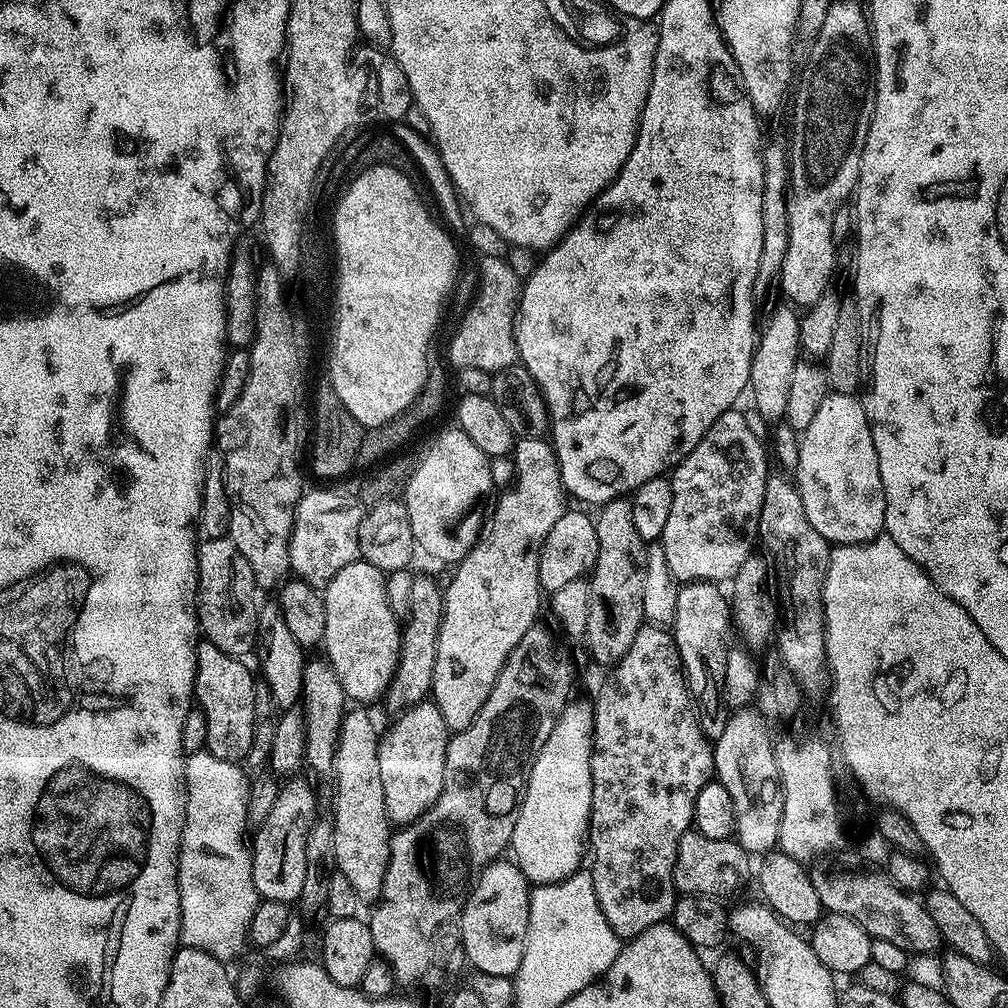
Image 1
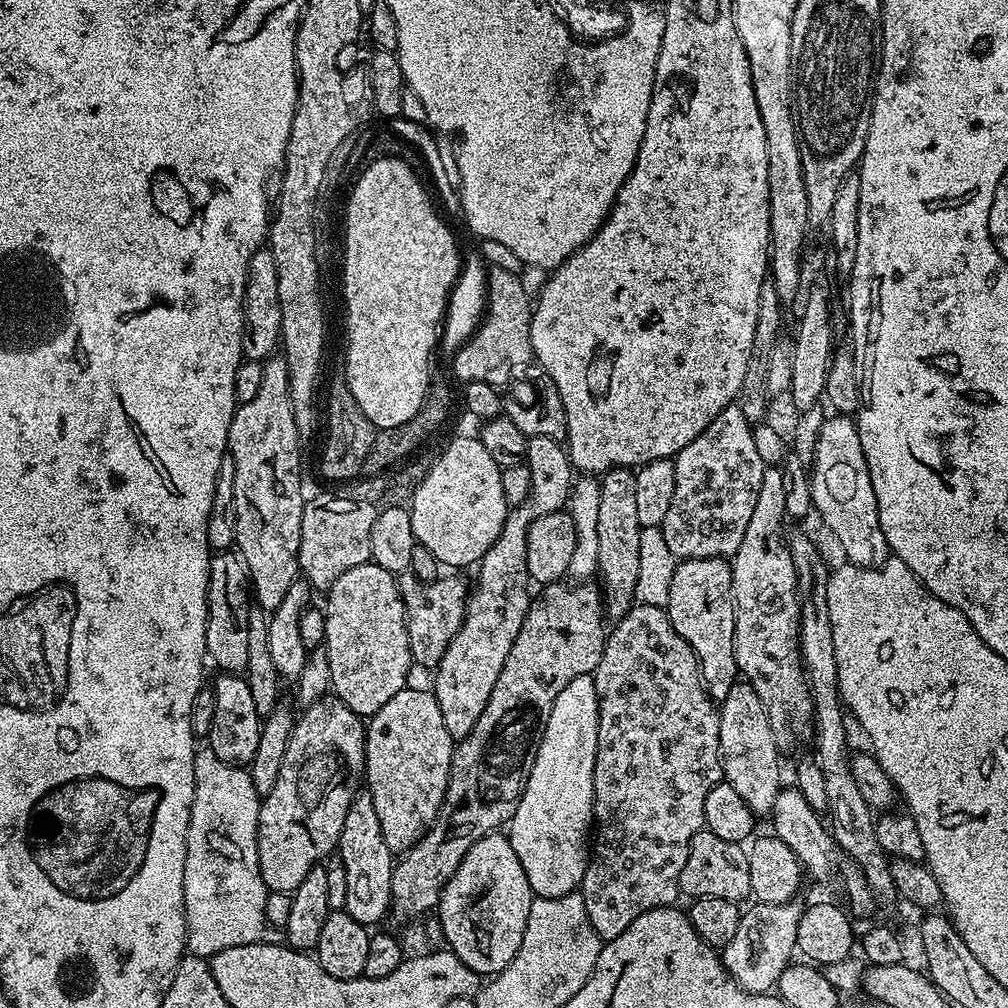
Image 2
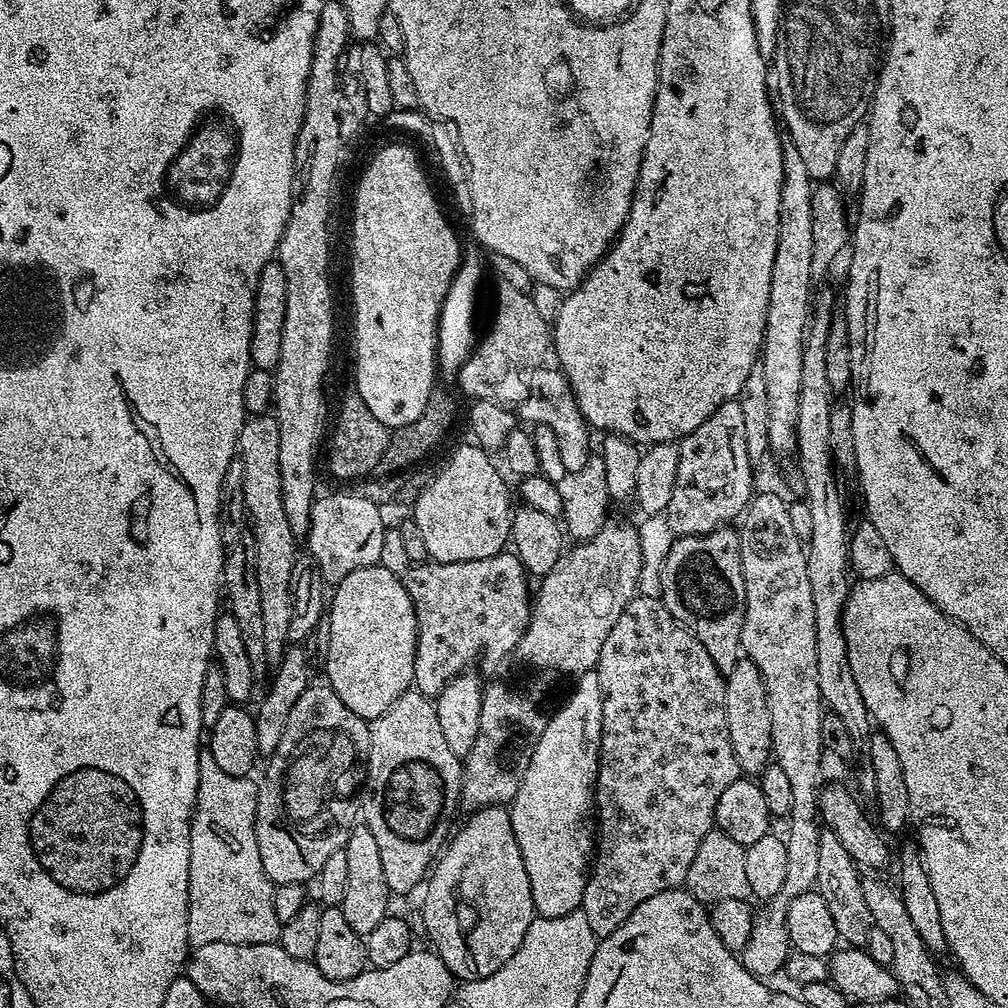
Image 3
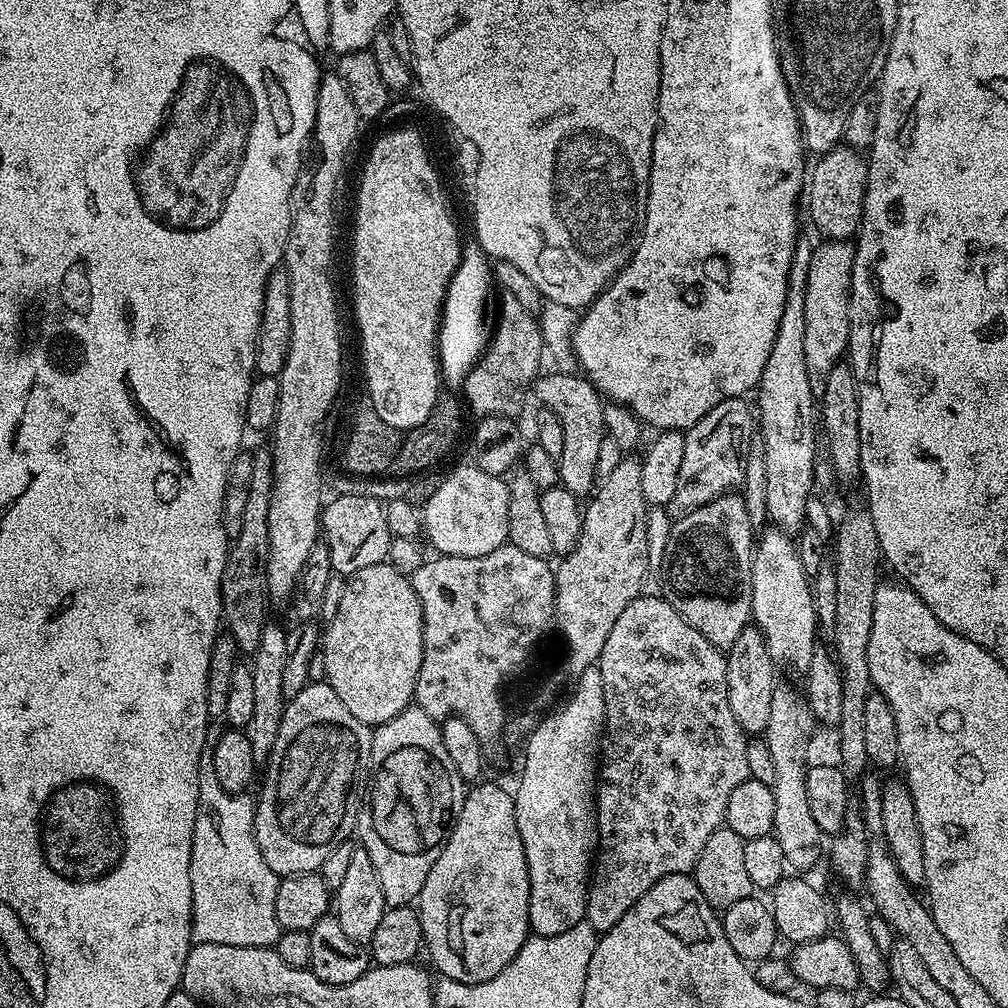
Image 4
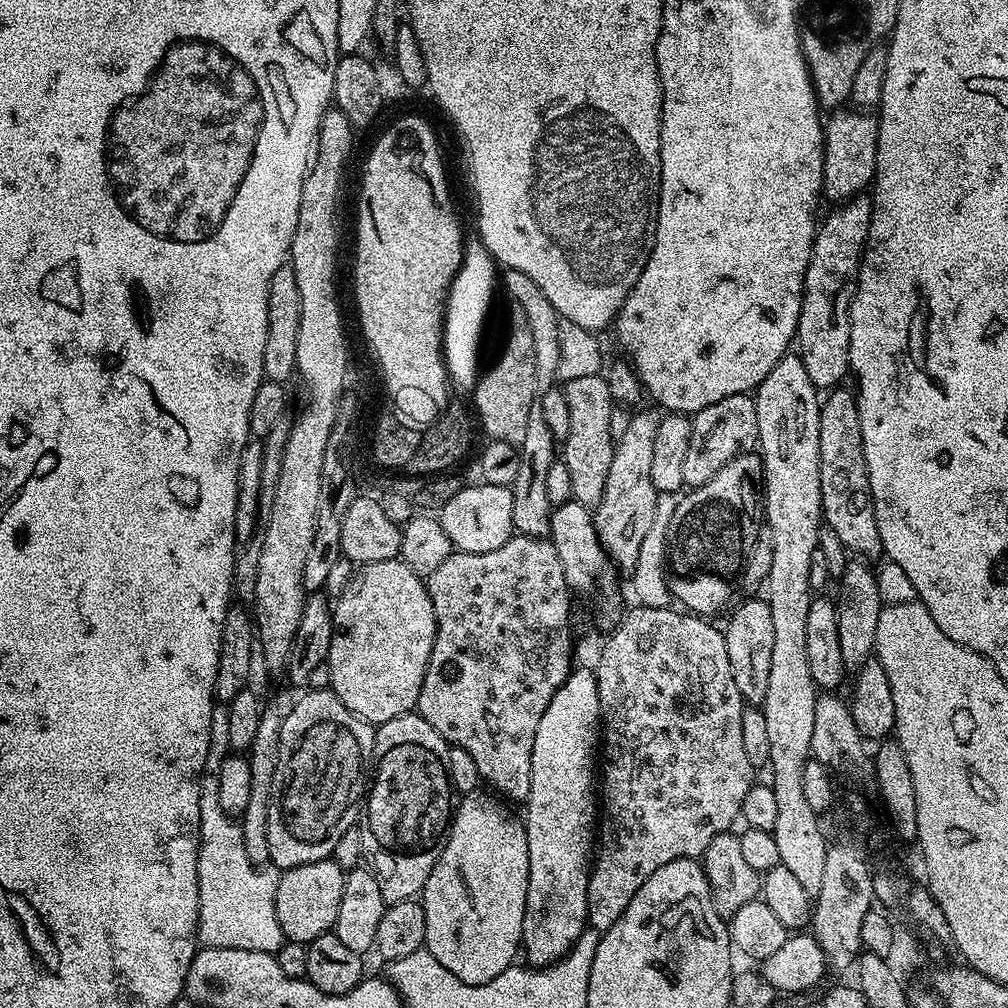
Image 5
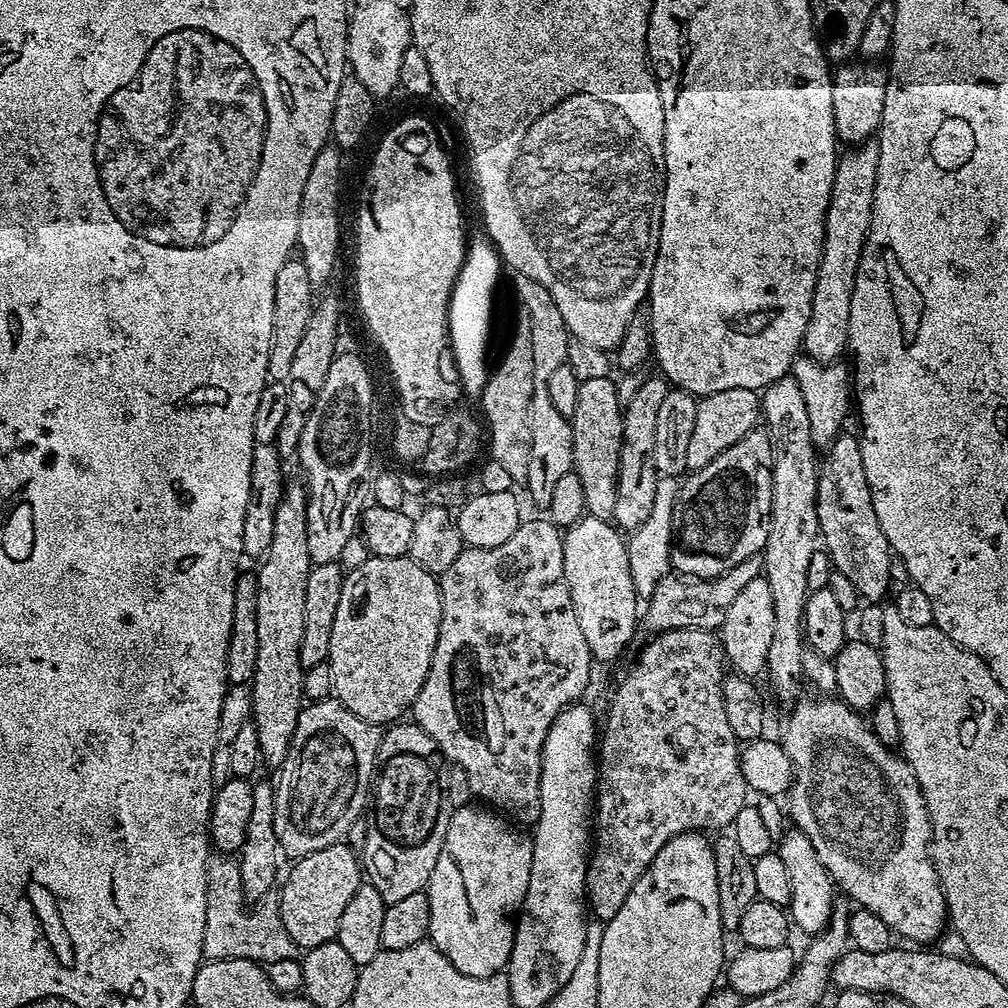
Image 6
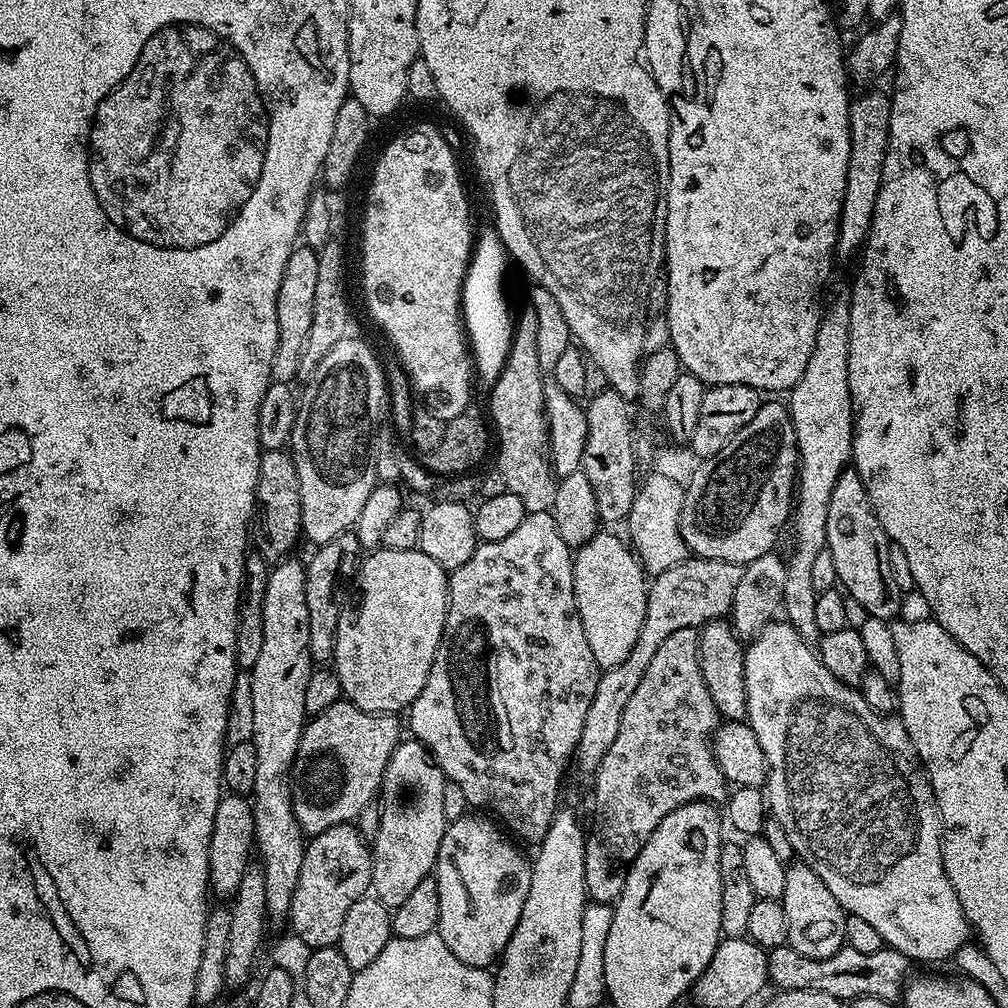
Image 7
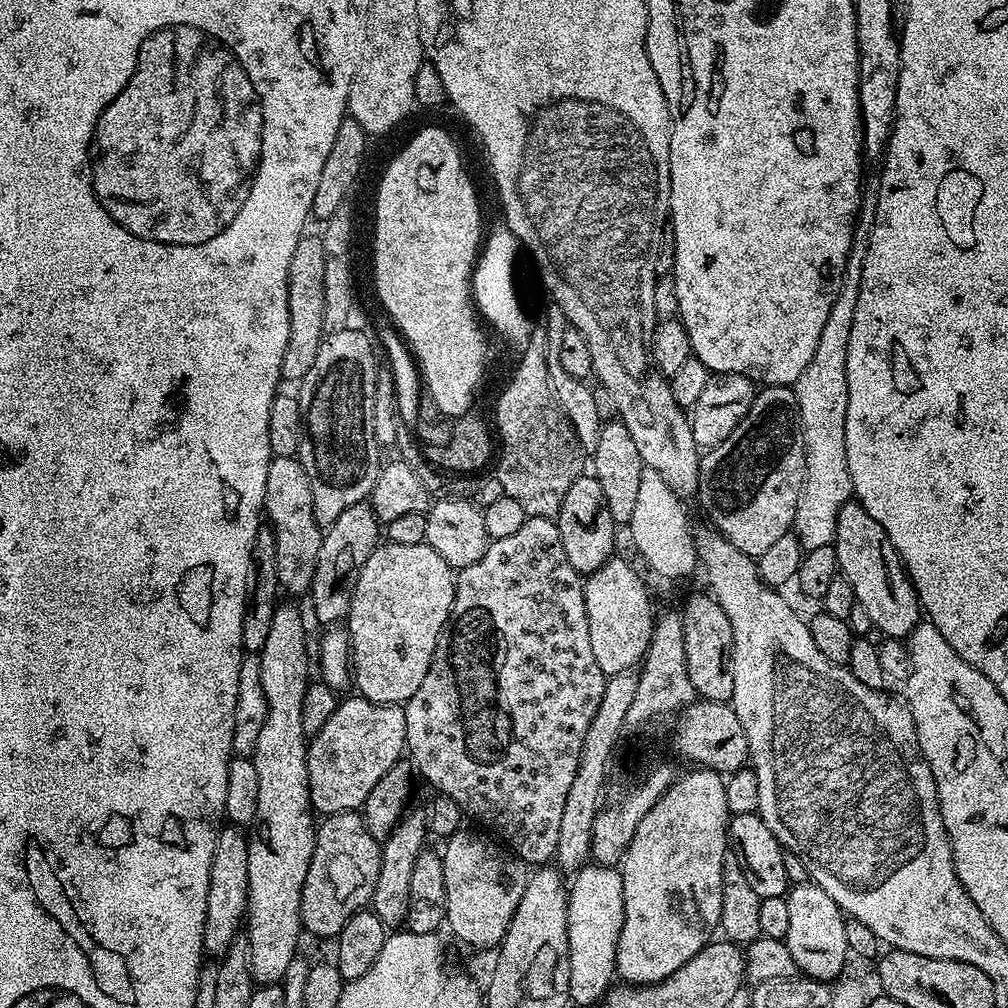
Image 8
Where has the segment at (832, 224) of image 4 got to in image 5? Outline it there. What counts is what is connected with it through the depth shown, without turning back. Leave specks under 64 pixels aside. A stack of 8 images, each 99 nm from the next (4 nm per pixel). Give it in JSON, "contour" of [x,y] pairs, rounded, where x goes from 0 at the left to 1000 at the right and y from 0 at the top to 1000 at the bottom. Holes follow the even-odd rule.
{"contour":[[[833,107],[829,110],[826,110],[822,115],[824,115],[823,119],[818,122],[817,126],[817,149],[816,149],[816,185],[814,187],[814,191],[816,195],[821,198],[825,198],[824,200],[836,200],[844,197],[846,194],[852,193],[858,187],[856,187],[860,182],[861,184],[868,178],[869,174],[869,163],[870,163],[870,129],[872,127],[872,122],[870,118],[859,111],[854,111],[851,109],[839,109],[840,107]]]}

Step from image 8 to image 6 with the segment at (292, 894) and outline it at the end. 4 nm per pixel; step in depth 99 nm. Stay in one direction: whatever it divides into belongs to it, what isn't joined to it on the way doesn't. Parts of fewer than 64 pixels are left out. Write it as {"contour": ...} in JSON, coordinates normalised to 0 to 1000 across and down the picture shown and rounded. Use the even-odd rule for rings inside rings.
{"contour":[[[287,479],[283,483],[280,494],[276,498],[276,506],[272,510],[272,534],[268,538],[268,546],[260,553],[259,563],[254,567],[256,581],[256,661],[252,665],[252,673],[248,680],[250,685],[249,717],[256,724],[256,740],[258,752],[270,764],[277,763],[284,752],[288,732],[292,732],[292,724],[296,720],[296,708],[303,697],[301,673],[303,664],[298,656],[300,641],[300,625],[304,621],[304,573],[308,569],[311,558],[304,542],[304,502],[306,501],[306,485],[301,479]]]}

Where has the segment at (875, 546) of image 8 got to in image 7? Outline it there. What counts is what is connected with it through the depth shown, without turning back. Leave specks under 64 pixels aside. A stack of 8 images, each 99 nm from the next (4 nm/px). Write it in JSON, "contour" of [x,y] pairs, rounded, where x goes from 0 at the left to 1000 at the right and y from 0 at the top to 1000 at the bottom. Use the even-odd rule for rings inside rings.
{"contour":[[[845,462],[837,465],[831,478],[827,478],[827,490],[823,490],[823,503],[819,506],[819,547],[827,554],[832,582],[845,591],[866,616],[885,617],[894,610],[893,579],[885,564],[887,544],[875,518],[871,518],[867,510],[855,474]]]}

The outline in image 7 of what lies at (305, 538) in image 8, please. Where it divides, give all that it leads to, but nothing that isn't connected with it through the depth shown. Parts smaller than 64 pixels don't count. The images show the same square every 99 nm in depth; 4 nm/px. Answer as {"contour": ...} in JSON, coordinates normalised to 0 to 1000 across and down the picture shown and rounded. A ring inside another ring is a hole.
{"contour":[[[286,446],[259,447],[254,483],[254,507],[248,521],[248,536],[253,547],[267,558],[277,558],[287,551],[294,539],[299,539],[298,515],[300,498],[296,482],[296,466]]]}

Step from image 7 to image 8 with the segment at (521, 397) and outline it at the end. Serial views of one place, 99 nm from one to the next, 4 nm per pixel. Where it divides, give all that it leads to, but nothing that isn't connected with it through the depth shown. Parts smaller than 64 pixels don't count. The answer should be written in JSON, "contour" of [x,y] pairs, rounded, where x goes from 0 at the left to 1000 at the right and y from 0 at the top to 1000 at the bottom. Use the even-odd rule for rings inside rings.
{"contour":[[[529,324],[525,342],[515,350],[516,362],[508,378],[497,387],[492,397],[490,425],[494,430],[496,461],[490,464],[490,471],[498,478],[501,492],[515,498],[524,513],[551,514],[556,508],[558,494],[562,494],[562,486],[565,486],[580,467],[581,456],[569,431],[569,423],[565,423],[565,415],[562,415],[548,386],[543,350],[543,324]]]}

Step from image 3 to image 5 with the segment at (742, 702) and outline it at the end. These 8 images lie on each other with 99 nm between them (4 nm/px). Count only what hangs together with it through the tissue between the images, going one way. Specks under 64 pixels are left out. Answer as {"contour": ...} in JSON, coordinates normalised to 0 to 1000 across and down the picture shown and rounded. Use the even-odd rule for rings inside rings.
{"contour":[[[738,593],[725,604],[722,623],[717,624],[720,649],[724,653],[724,669],[728,669],[728,681],[732,681],[734,693],[746,700],[758,697],[760,681],[764,677],[764,653],[768,649],[768,613],[764,613],[764,601],[758,593]]]}

